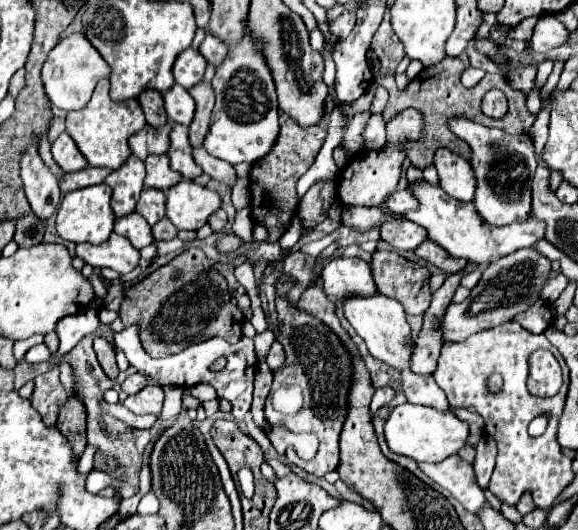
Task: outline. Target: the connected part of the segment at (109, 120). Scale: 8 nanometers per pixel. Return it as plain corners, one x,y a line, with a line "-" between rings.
101,80
93,92
93,98
89,104
81,110
73,110
67,114
67,134
75,140
83,156
91,166
105,166
111,170
121,168
121,164
131,156
127,140
129,136
137,134
145,128
145,116
141,112
141,106
135,98
125,102
113,102
109,98
109,80

